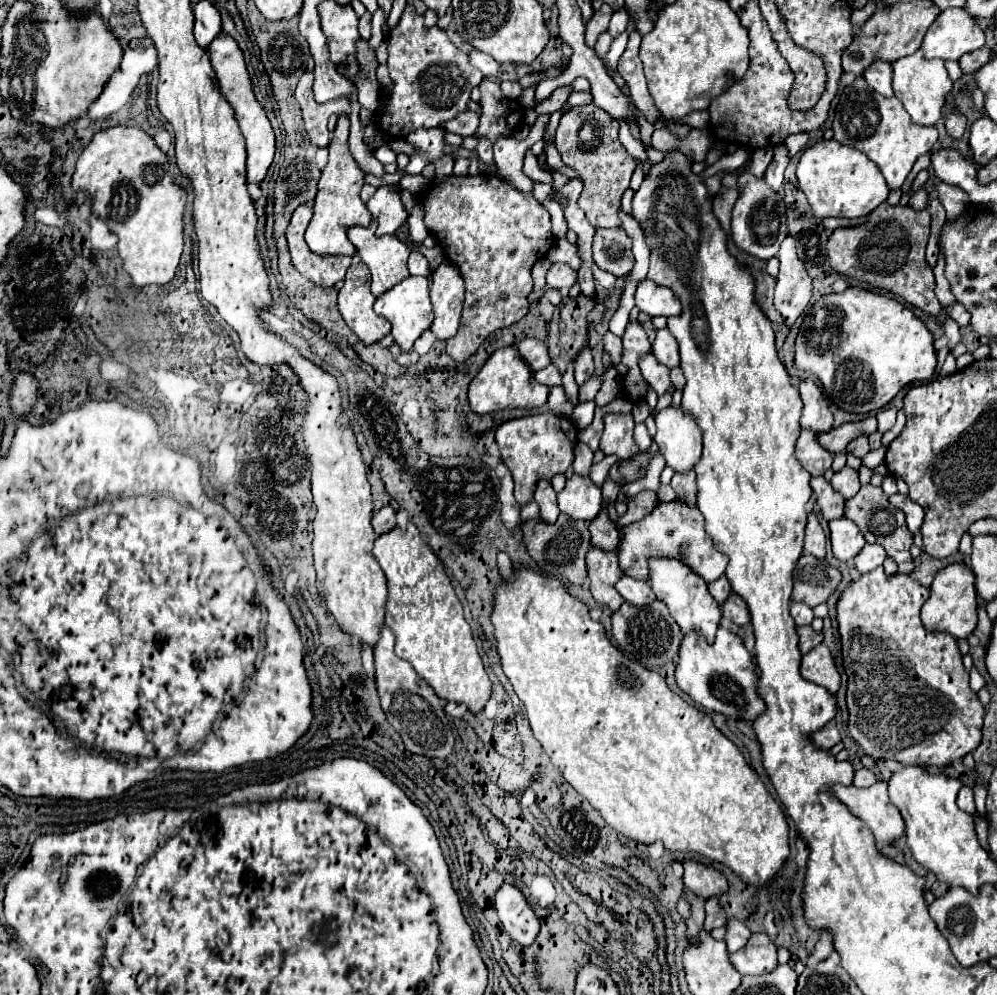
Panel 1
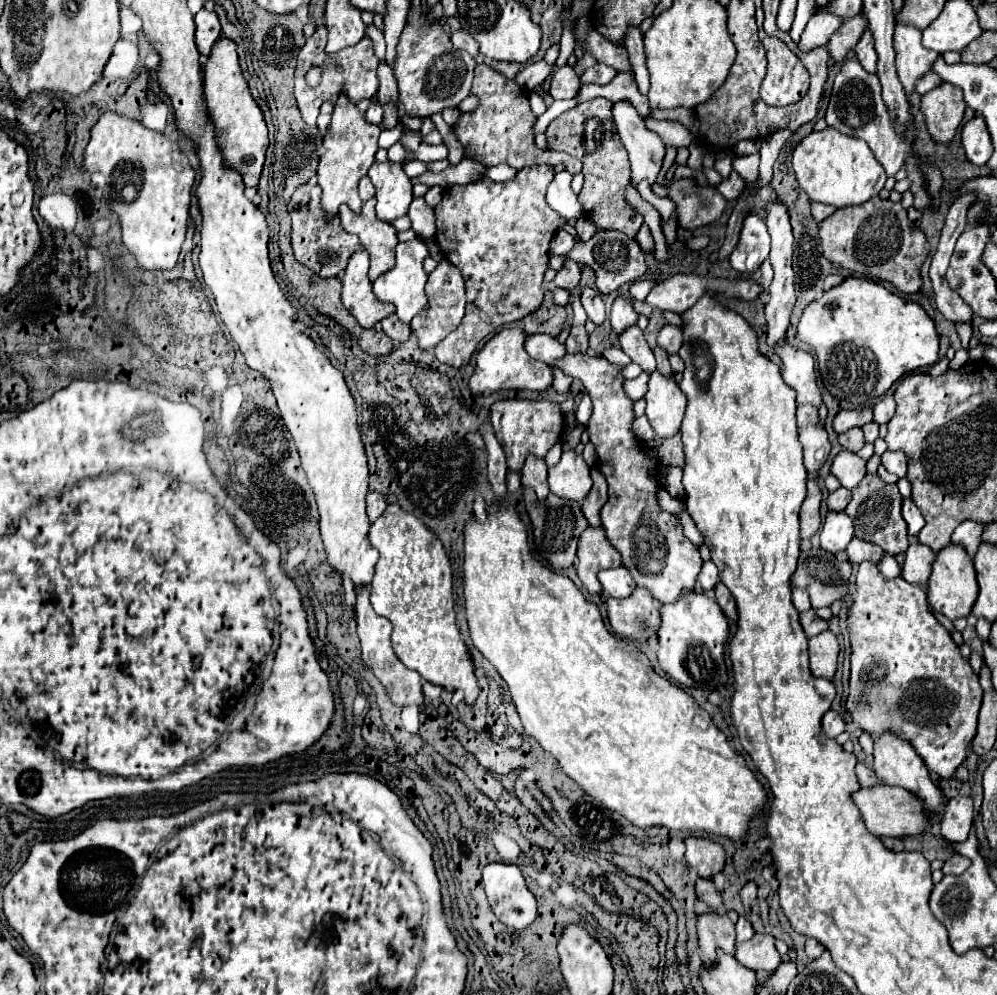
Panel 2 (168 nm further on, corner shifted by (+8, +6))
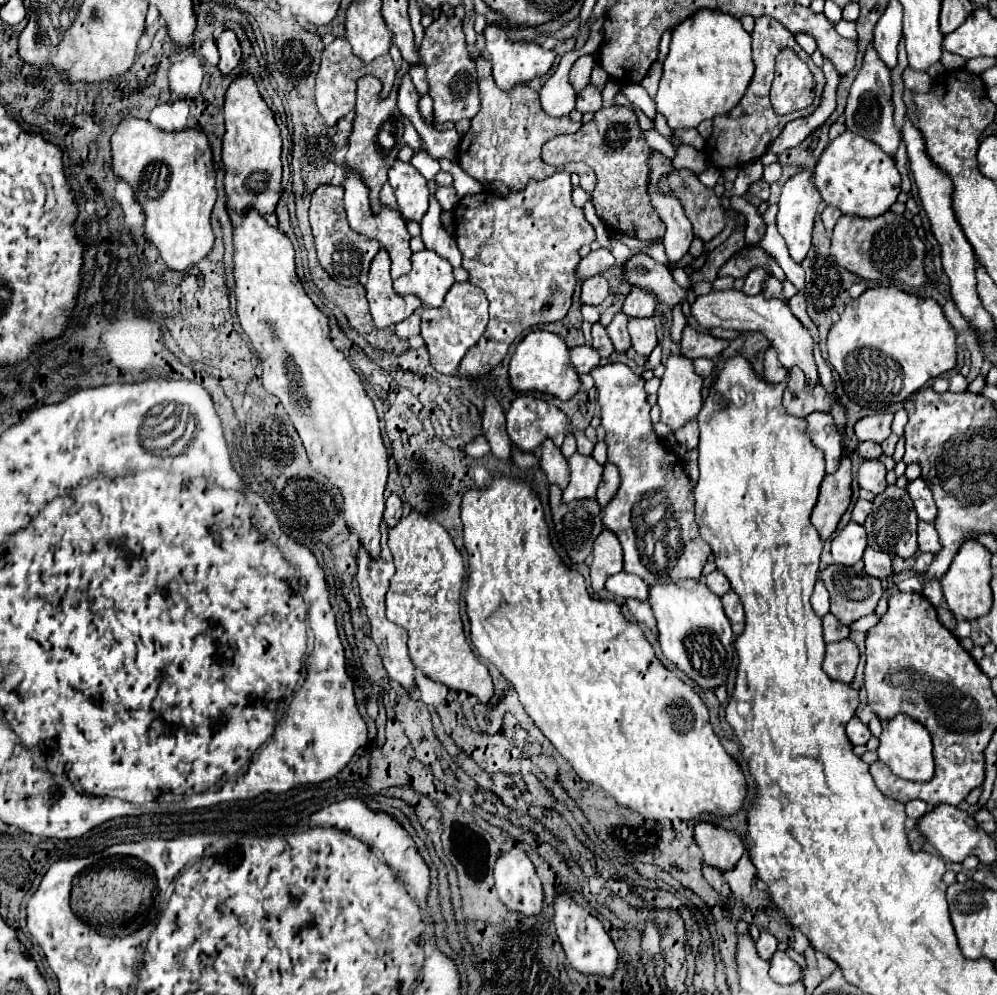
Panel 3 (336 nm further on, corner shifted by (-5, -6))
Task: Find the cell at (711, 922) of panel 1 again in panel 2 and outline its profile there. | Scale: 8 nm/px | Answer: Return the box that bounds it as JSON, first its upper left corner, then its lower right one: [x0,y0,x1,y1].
[695,878,723,912]

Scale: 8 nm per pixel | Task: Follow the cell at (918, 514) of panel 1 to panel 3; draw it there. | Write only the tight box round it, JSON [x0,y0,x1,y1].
[918,520,940,554]

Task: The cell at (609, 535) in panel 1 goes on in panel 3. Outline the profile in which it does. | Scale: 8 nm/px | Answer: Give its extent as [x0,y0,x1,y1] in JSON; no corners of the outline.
[596,464,620,508]

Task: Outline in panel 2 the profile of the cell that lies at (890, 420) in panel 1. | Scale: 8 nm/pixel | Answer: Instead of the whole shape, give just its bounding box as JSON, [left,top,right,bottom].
[875,394,895,424]

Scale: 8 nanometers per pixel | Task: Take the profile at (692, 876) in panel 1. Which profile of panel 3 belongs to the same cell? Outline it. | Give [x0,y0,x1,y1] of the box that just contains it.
[694,822,744,872]

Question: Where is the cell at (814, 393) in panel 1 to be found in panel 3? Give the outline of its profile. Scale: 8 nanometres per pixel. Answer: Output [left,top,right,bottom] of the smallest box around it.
[690,290,820,394]

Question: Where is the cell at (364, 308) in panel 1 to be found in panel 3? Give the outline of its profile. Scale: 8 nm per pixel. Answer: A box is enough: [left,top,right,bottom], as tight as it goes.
[366,250,422,328]

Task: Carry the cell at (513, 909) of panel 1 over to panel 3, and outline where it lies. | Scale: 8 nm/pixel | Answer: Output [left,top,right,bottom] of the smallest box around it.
[494,850,542,916]

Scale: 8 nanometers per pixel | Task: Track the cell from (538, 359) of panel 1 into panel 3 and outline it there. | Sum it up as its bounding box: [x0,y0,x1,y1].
[570,346,600,374]

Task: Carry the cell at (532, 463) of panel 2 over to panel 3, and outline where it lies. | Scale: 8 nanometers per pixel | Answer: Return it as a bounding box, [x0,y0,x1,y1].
[540,440,570,490]

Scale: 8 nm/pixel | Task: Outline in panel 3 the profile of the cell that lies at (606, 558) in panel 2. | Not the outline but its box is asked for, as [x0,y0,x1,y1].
[590,530,624,592]

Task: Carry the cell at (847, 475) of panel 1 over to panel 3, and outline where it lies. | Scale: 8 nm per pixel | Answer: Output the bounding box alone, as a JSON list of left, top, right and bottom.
[858,460,886,494]

